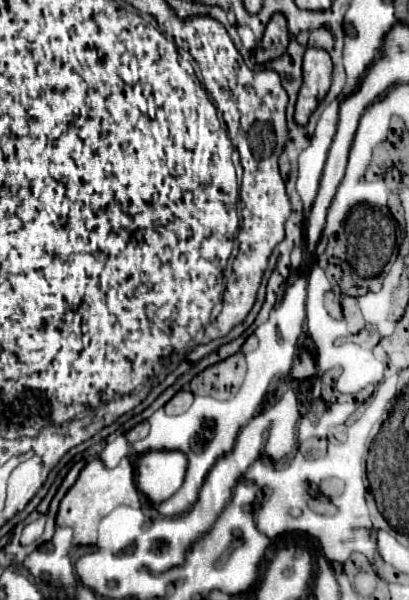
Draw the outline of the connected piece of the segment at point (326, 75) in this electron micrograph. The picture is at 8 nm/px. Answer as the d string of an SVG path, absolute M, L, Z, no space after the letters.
M307 48L303 56L303 86L295 104L295 122L305 126L311 112L325 98L331 80L331 56L321 48Z

